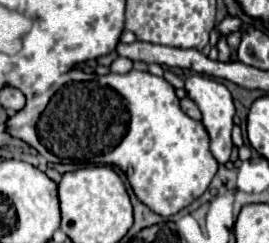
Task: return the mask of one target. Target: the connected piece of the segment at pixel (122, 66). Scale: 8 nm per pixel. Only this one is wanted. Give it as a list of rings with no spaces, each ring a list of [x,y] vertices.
[[[118,56],[109,67],[111,72],[120,74],[127,73],[132,70],[132,68],[133,62],[128,58],[121,56]]]

